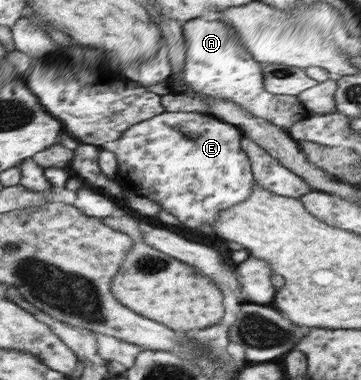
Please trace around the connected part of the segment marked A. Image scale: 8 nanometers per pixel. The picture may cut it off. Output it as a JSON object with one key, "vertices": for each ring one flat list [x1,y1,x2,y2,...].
{"vertices":[[197,17,182,23,181,30,185,61,178,78,185,88,199,95,207,95,207,98,233,102,248,114,267,120,282,130,287,130,295,121,309,116,296,97,269,94,270,91,263,90,265,82,261,80,261,66,246,47,239,43,233,28,229,28,225,22,211,17]]}

